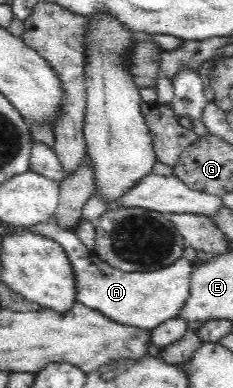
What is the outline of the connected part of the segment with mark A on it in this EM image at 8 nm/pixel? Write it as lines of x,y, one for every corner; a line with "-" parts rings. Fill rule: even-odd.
42,222
42,224
36,224
36,226
20,226
18,229
23,229
24,227
30,227
32,231
42,233
42,235
54,239
62,245
75,274
75,302
79,302
92,310
100,311
106,318
118,324
150,331
161,322
174,318
188,298
190,275
193,266
191,265
192,262
187,259
180,258
180,260
176,260
176,264
152,272
126,272
104,262
96,255
96,252
92,252
85,247
85,244
77,237
74,231
68,231
66,228
56,226
54,222

